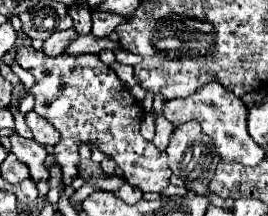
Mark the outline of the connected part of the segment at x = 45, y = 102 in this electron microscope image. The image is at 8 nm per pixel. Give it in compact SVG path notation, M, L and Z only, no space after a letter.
M22 46L16 54L16 62L36 78L36 84L30 90L36 100L34 110L60 132L54 156L62 168L62 180L66 186L70 186L78 174L78 144L94 142L104 154L114 158L114 162L124 170L124 180L134 188L140 188L142 192L162 192L168 188L172 176L168 156L140 134L140 120L144 116L142 106L130 96L126 84L120 82L114 70L106 64L96 68L76 66L70 62L58 64L32 46Z

